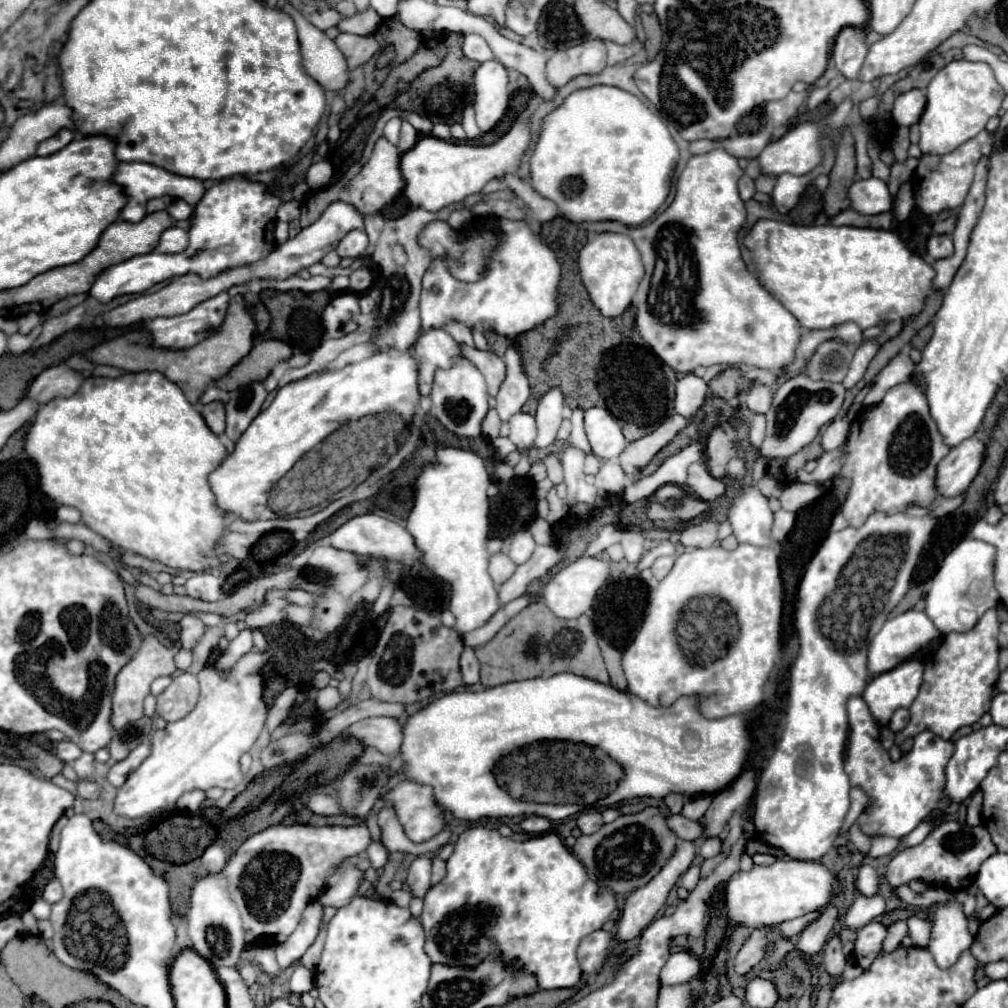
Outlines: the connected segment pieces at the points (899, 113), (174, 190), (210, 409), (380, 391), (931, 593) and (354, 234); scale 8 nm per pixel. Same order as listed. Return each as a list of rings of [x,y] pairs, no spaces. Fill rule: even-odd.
[[[911,89],[907,93],[901,93],[895,99],[895,105],[893,105],[893,121],[897,125],[909,127],[909,125],[913,125],[913,123],[917,123],[921,119],[925,105],[927,105],[925,91]]]
[[[119,163],[117,173],[115,173],[115,183],[123,185],[123,189],[127,193],[127,205],[121,211],[123,221],[141,221],[145,217],[145,203],[149,199],[171,195],[171,197],[187,201],[189,205],[197,205],[205,193],[203,181],[199,181],[195,177],[179,177],[179,175],[175,175],[167,169],[159,169],[157,165],[151,165],[151,163]]]
[[[209,403],[201,407],[201,415],[205,419],[205,423],[209,425],[209,429],[217,435],[221,435],[225,431],[225,407],[223,403]]]
[[[409,347],[405,351],[383,349],[369,359],[345,365],[343,369],[321,371],[287,383],[277,391],[273,403],[261,411],[239,437],[235,451],[209,475],[219,507],[247,521],[275,519],[275,513],[267,509],[271,485],[275,485],[275,481],[279,481],[279,477],[283,477],[307,449],[313,449],[331,431],[369,413],[397,411],[407,421],[415,417],[421,397],[417,375],[415,353],[411,353]]]
[[[963,539],[943,561],[935,577],[931,579],[931,589],[925,595],[925,613],[937,625],[941,633],[969,631],[979,617],[999,605],[999,595],[995,591],[995,547],[979,539]]]
[[[355,229],[355,231],[349,231],[341,239],[341,243],[337,247],[337,253],[339,253],[339,257],[353,257],[355,259],[355,257],[361,257],[365,253],[367,245],[369,245],[367,233],[363,229]]]

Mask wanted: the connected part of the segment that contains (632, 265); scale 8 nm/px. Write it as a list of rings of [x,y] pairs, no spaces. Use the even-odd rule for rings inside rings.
[[[597,233],[597,235],[591,235],[583,245],[583,249],[579,251],[579,273],[581,273],[583,285],[589,291],[591,301],[599,307],[601,315],[617,317],[629,307],[637,291],[637,285],[643,279],[641,253],[637,251],[629,235]]]

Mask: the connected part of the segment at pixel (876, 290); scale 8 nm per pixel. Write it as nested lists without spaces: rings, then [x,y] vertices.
[[[761,219],[747,233],[745,245],[753,251],[759,269],[759,283],[795,315],[805,329],[833,329],[843,323],[857,323],[861,329],[907,321],[919,315],[931,293],[931,277],[935,269],[921,255],[913,253],[895,231],[857,229],[835,225],[793,225],[783,221]]]

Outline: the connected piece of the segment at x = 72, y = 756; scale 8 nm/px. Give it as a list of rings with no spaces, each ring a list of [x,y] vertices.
[[[61,741],[61,743],[57,745],[55,753],[57,753],[57,757],[59,757],[59,759],[63,759],[63,761],[71,763],[71,761],[75,761],[75,759],[81,755],[81,749],[79,749],[75,743],[69,743],[69,741]]]

